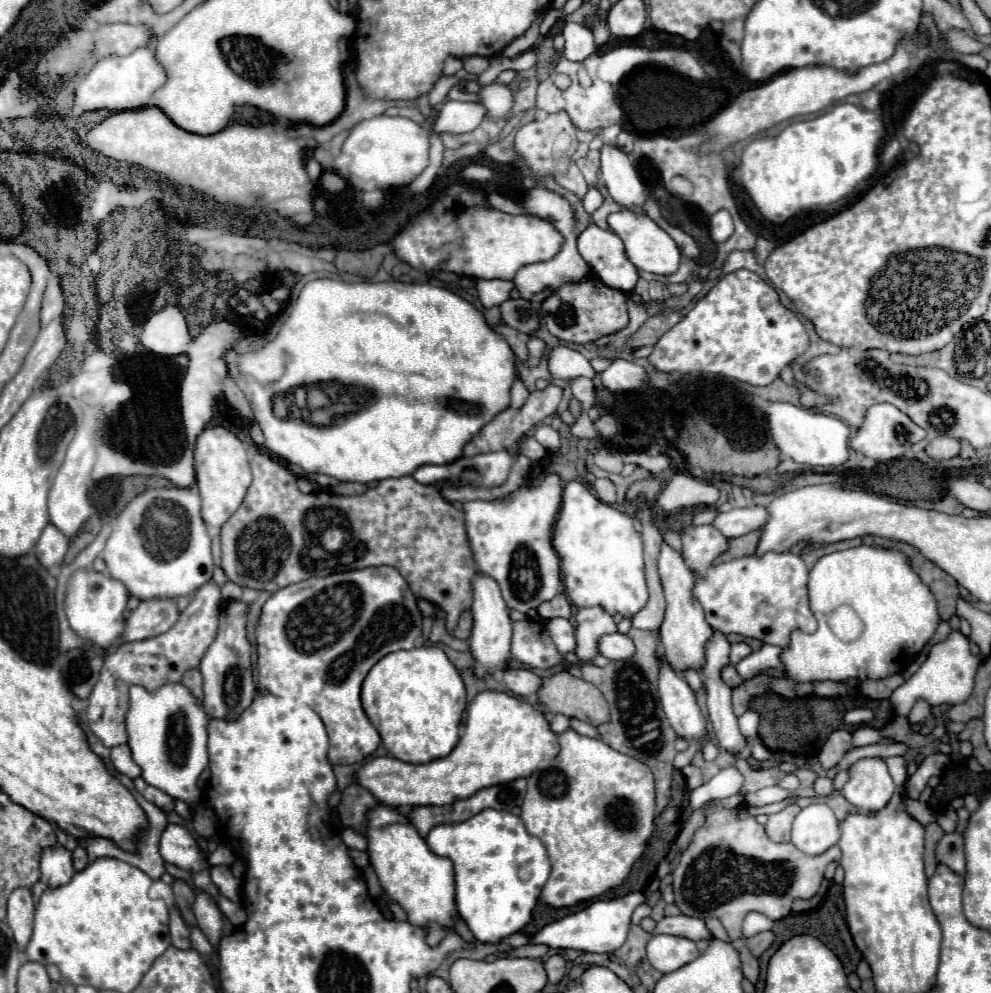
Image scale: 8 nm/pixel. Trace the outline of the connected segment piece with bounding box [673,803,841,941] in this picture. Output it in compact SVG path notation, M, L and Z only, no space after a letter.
M709 803L703 809L705 823L695 831L691 845L681 853L677 869L673 871L675 905L681 909L681 913L701 919L717 917L727 929L729 939L733 941L741 939L741 923L747 913L757 911L777 921L791 913L791 899L811 899L819 891L825 867L831 861L839 861L841 855L837 845L823 855L809 857L803 855L793 843L773 843L769 841L765 827L759 825L751 813L739 817L739 811L741 807L723 807L719 803Z

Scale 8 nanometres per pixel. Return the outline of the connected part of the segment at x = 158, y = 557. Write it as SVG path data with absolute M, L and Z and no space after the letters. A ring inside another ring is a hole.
M163 487L163 489L147 489L143 493L139 493L135 499L131 499L127 503L127 507L115 517L113 521L113 531L105 543L105 549L103 549L103 561L107 563L107 569L109 569L109 575L113 579L119 579L127 585L129 593L139 597L141 601L143 599L153 599L153 597L171 597L171 599L177 599L181 595L191 595L195 589L199 589L207 579L211 579L213 575L213 557L211 557L211 537L207 535L207 527L201 519L201 497L197 493L197 489L181 489L181 487ZM157 503L165 503L165 509L167 505L173 505L173 525L169 527L167 521L163 519L163 527L161 527L161 521L159 527L153 525L147 525L147 511L153 509L153 505Z

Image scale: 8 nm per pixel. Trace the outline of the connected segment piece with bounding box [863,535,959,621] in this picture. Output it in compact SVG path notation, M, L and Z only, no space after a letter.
M871 535L863 537L863 543L873 545L873 547L895 549L895 551L901 551L903 555L907 555L913 571L931 589L931 593L937 601L939 617L943 621L949 621L949 617L955 615L955 603L959 599L959 587L957 587L957 581L951 575L947 575L935 563L929 563L917 549L913 549L907 543L897 543L897 541L891 541L891 539L881 539L881 537L871 537Z

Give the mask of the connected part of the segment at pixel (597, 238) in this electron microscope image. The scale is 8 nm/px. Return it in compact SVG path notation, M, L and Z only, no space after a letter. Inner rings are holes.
M587 227L579 235L579 253L591 265L593 273L607 285L629 293L637 279L637 267L629 261L623 241L613 233L599 227Z

